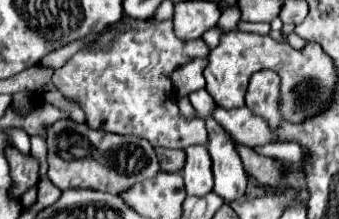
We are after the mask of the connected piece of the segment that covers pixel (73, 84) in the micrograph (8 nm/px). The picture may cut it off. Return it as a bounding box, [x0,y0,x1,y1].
[52,18,208,148]

